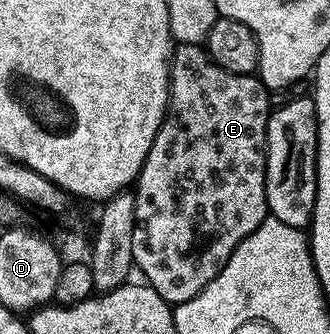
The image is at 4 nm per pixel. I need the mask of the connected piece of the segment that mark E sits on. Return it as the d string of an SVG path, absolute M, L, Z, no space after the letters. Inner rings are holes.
M183 44L177 47L174 47L173 55L171 57L171 63L169 65L169 106L165 109L165 121L159 126L157 131L157 137L155 142L151 146L151 150L147 154L145 159L145 164L141 168L141 173L137 176L135 181L135 191L133 192L133 197L135 198L135 218L137 219L136 224L133 225L133 233L131 234L131 254L133 255L133 262L136 268L136 271L139 273L142 272L144 279L157 291L157 293L164 298L167 303L171 306L176 306L187 302L191 298L195 298L195 294L199 294L203 289L206 288L211 281L219 274L219 270L227 262L229 255L235 250L235 246L239 246L239 242L243 242L243 238L247 238L247 234L251 234L257 229L262 222L265 221L267 215L267 205L265 202L265 131L269 125L269 96L270 89L266 88L264 84L261 83L260 79L256 75L250 74L244 76L243 74L235 74L234 72L228 72L220 68L216 62L210 59L208 52L205 51L204 47L200 44Z

